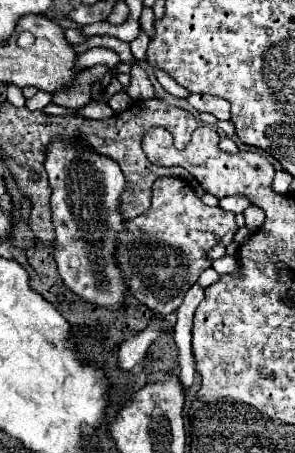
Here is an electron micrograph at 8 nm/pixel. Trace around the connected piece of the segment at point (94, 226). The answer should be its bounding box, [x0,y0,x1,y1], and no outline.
[46,142,126,310]

